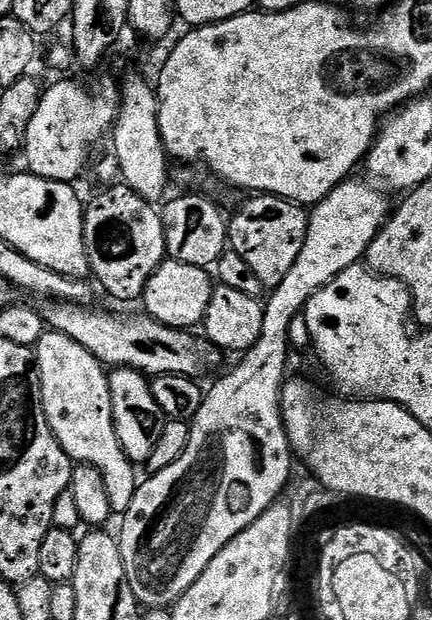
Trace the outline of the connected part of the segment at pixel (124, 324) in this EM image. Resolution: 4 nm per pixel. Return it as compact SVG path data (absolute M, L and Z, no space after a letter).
M47 301L42 304L41 314L44 324L50 330L65 333L73 337L77 345L89 349L93 357L104 368L131 367L148 377L156 375L190 375L200 377L211 371L222 359L224 352L207 342L206 338L182 327L170 327L151 318L146 313L139 315L110 315L107 311L98 311L92 305Z

